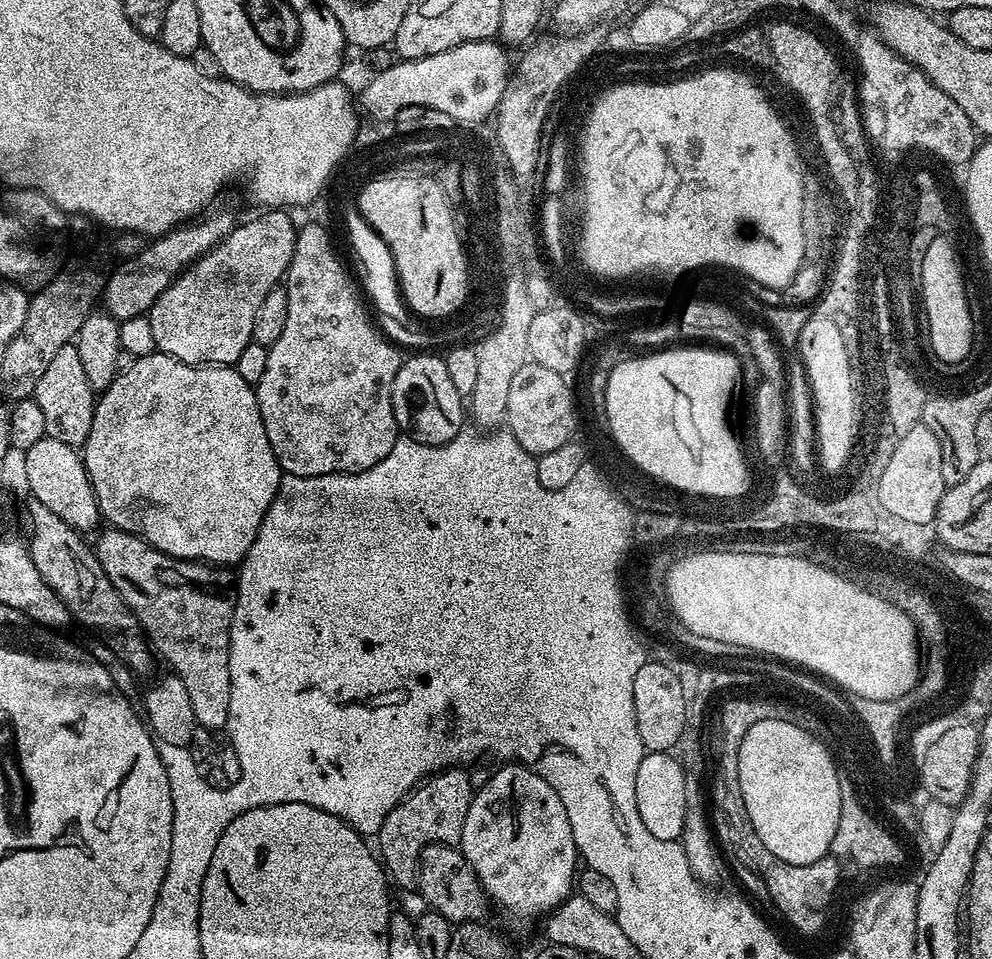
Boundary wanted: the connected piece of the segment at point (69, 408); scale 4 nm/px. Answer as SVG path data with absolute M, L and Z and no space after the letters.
M75 343L62 346L50 366L38 378L34 398L42 409L46 421L46 436L58 442L66 442L66 446L83 449L86 438L90 434L90 426L94 418L97 397L92 391L90 381L86 378L85 368L82 367L82 357L78 355Z

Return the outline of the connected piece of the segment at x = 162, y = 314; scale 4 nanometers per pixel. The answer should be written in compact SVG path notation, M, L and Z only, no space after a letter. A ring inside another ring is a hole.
M264 210L261 216L256 216L253 220L237 223L236 227L216 245L211 248L205 256L200 256L191 268L185 268L166 290L162 290L162 294L154 302L154 306L146 313L150 327L154 333L154 342L157 349L165 356L173 356L175 360L181 360L183 364L194 364L197 366L232 366L242 354L242 350L246 350L246 346L253 343L252 331L254 330L254 318L258 318L258 310L262 306L262 302L266 302L266 296L285 279L288 267L292 261L294 254L294 246L296 245L297 225L292 225L292 220L287 211L284 210Z

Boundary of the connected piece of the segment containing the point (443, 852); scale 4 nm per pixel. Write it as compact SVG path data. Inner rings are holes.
M428 844L420 852L418 861L418 893L431 911L442 914L442 918L459 926L485 919L484 911L490 908L490 901L481 886L472 865L459 847L451 844Z

